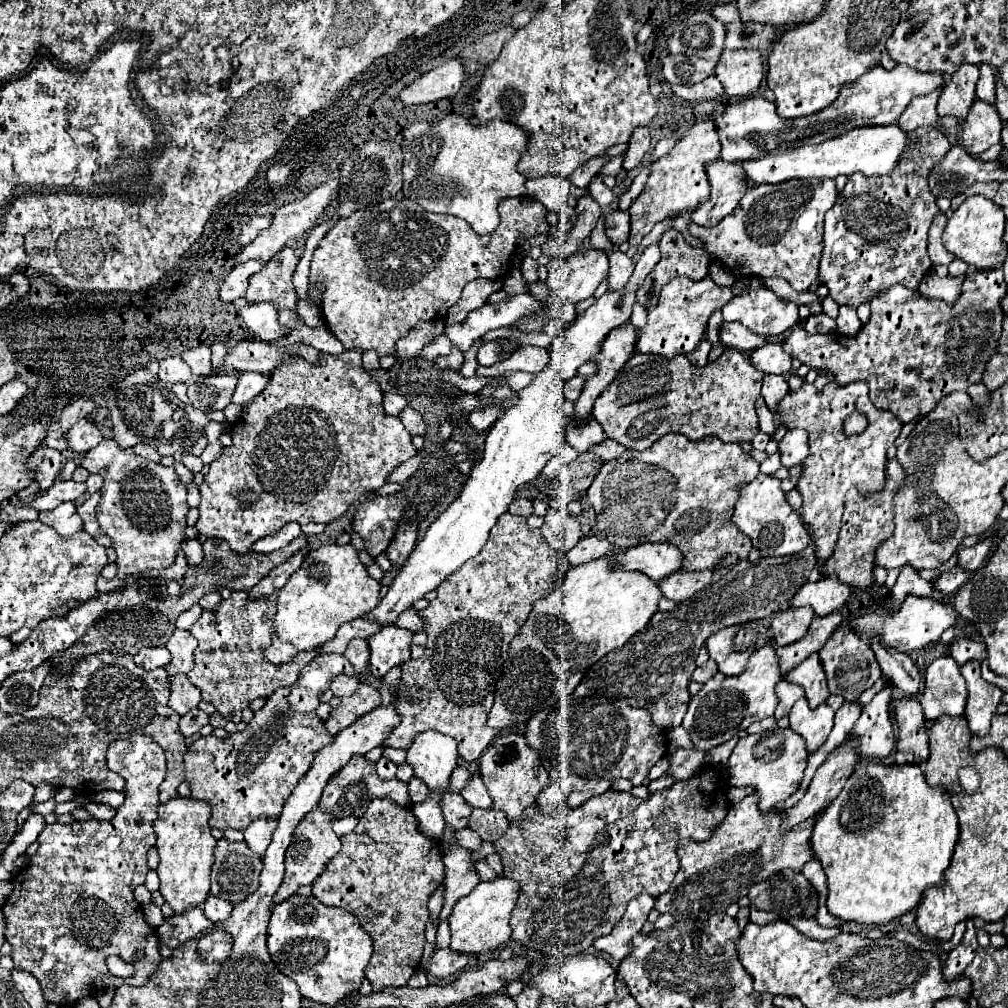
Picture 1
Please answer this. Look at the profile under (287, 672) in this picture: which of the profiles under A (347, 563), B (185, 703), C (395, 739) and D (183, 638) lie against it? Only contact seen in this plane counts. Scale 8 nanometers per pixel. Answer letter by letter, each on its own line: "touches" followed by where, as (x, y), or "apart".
A: touches (270, 642)
B: touches (194, 686)
C: apart
D: touches (194, 651)

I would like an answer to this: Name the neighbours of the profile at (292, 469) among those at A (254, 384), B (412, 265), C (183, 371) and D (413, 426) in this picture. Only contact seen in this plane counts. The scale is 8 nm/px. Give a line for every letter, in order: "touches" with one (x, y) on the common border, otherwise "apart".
A: touches (258, 393)
B: touches (354, 349)
C: apart
D: touches (405, 427)

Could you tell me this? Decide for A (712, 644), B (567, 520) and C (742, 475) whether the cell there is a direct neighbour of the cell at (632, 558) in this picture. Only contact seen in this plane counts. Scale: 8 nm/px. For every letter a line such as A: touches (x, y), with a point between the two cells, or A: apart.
A: apart
B: apart
C: touches (658, 542)

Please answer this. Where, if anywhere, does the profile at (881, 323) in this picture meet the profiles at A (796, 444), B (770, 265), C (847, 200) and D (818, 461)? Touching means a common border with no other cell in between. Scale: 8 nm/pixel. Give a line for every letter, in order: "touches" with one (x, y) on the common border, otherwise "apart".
A: apart
B: apart
C: touches (892, 285)
D: touches (870, 399)

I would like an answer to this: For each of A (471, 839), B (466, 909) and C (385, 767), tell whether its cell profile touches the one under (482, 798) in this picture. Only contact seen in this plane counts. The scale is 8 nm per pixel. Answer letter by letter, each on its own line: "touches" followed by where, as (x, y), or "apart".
A: apart
B: apart
C: apart

